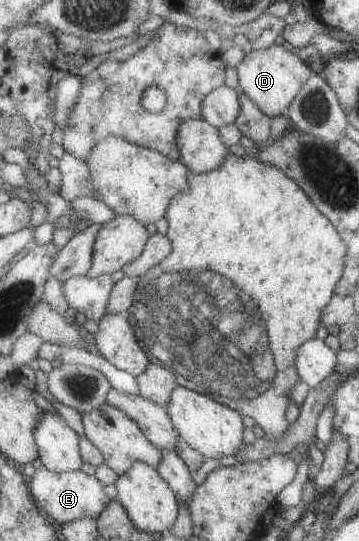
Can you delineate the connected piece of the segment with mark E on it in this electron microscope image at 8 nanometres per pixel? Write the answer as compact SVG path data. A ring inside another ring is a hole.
M41 466L30 479L30 493L51 518L60 525L79 521L83 518L96 519L111 505L109 495L103 489L105 485L94 475L87 475L83 471L53 473L47 467Z

